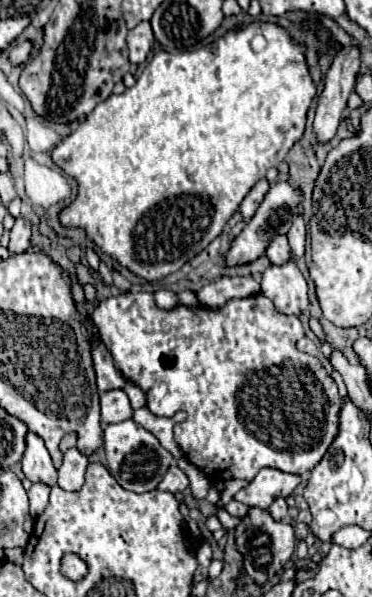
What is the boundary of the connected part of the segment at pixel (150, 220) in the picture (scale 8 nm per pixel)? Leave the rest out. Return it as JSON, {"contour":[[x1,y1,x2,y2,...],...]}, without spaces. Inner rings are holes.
{"contour":[[255,21,247,27,243,27,241,31,223,35,217,43,213,43,209,47,201,47,199,51,185,51,185,53,175,53,175,55,171,55,167,51,155,53,151,63,143,69,143,73,139,75,137,83,131,89,127,89,121,95,111,95,107,101,99,103,85,117,85,121,73,133,69,133,65,137,65,141,61,141,51,151,51,159,57,163,57,167,61,167,69,177,73,177,77,181,77,197,65,209,59,211,59,223,63,227,83,229,85,235,103,253,107,253,121,267,129,269,133,275,137,275,145,281,159,281,159,279,167,277,169,273,179,271,187,261,191,261,197,253,201,253,215,237,219,237,225,223,237,211,237,207,243,201,243,197,247,195,247,191,259,179,265,177,265,171,269,167,277,167,285,159,287,151,301,139,303,129,305,129,307,109,311,105,313,95,315,95,315,85,309,77,303,49,291,39,291,35,283,27,273,25,273,23],[257,35,265,39,265,47,255,51,251,47,251,41]]}

